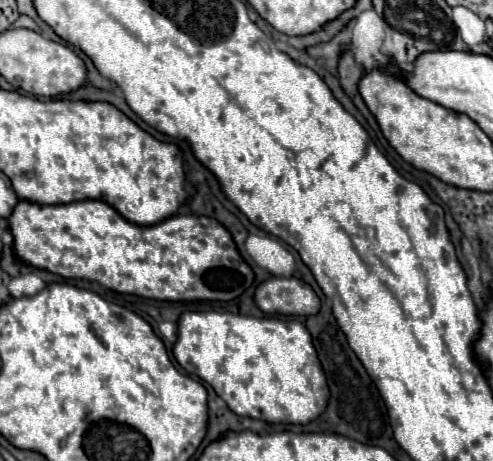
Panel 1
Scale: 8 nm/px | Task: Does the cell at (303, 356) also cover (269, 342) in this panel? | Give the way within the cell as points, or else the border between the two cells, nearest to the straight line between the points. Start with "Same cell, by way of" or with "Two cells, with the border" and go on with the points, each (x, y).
Same cell, by way of (286, 348)

